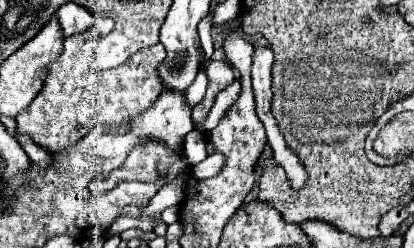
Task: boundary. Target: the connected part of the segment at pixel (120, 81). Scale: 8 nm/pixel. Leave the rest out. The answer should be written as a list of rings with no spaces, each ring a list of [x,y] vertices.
[[[97,18],[95,24],[81,34],[65,38],[63,54],[49,64],[49,74],[39,96],[25,108],[17,120],[17,132],[31,136],[31,140],[51,154],[63,152],[67,146],[77,144],[91,128],[103,124],[107,132],[119,132],[133,118],[153,106],[163,92],[161,78],[157,76],[157,64],[165,60],[163,44],[155,44],[129,56],[115,68],[101,68],[97,58],[97,40],[111,32],[113,20]]]

